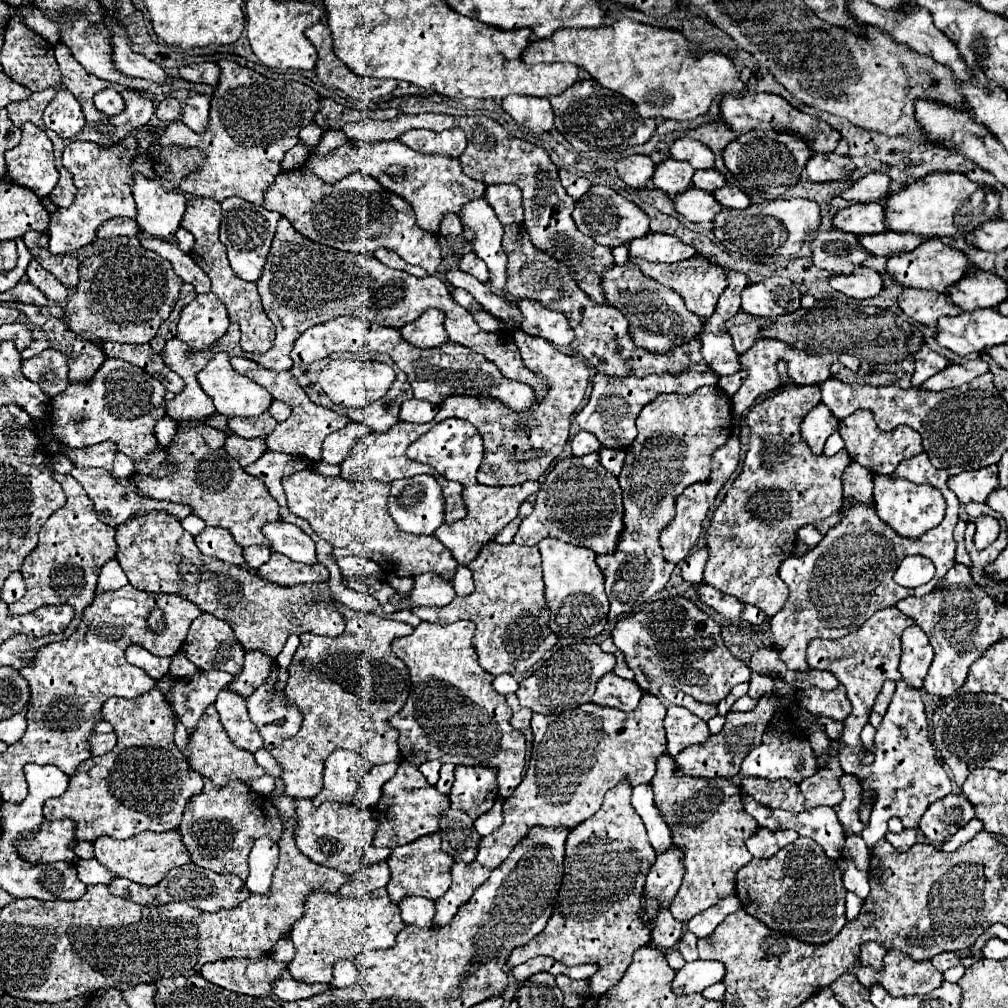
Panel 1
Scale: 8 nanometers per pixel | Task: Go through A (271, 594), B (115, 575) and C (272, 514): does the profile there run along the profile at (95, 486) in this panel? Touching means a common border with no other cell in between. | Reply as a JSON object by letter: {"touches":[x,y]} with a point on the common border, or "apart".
{"A":{"touches":[149,512]},"B":"apart","C":{"touches":[158,499]}}

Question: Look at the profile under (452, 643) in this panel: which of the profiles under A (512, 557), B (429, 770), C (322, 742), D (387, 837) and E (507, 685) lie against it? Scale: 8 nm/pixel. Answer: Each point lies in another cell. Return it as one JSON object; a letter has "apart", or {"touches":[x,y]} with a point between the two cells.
{"A":{"touches":[471,640]},"B":{"touches":[429,760]},"C":{"touches":[408,693]},"D":{"touches":[410,763]},"E":{"touches":[496,689]}}

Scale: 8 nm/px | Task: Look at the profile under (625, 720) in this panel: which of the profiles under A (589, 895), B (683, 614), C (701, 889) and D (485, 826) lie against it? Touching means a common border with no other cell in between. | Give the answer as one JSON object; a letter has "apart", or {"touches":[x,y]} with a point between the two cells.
{"A":{"touches":[602,801]},"B":{"touches":[651,694]},"C":{"touches":[655,766]},"D":{"touches":[501,822]}}

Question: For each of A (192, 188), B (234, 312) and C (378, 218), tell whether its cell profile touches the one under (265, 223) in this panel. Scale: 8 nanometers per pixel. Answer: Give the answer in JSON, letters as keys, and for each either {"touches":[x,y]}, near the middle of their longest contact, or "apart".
{"A":{"touches":[243,199]},"B":{"touches":[226,251]},"C":{"touches":[271,210]}}

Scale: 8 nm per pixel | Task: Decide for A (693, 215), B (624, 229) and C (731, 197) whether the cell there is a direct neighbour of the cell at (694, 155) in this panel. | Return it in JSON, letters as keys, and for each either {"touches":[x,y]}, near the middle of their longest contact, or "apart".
{"A":"apart","B":"apart","C":"apart"}

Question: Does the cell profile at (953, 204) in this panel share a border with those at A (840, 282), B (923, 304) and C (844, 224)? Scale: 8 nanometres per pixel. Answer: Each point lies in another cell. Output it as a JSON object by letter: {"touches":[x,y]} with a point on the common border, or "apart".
{"A":"apart","B":"apart","C":{"touches":[884,218]}}

